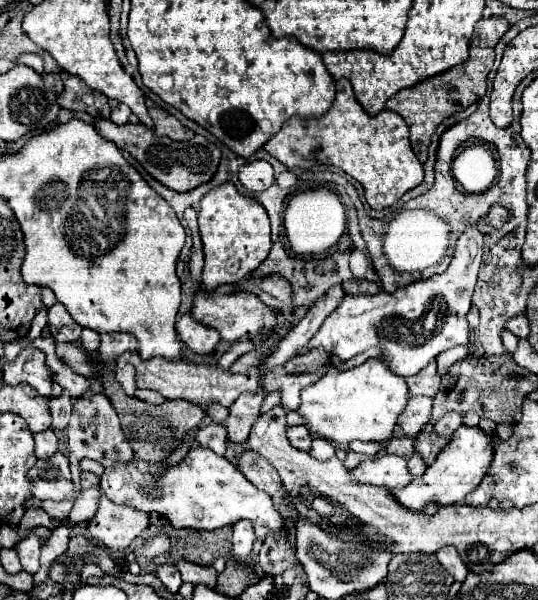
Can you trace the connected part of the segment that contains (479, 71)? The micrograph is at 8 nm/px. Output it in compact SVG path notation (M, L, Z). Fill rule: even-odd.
M503 16L481 18L475 24L475 32L473 32L473 38L471 38L471 44L469 44L469 58L463 64L459 64L455 68L449 68L447 72L441 72L433 78L427 78L427 80L419 82L417 86L399 90L393 98L387 100L385 108L397 112L409 124L411 146L413 146L413 152L417 154L421 164L427 162L427 148L429 148L431 136L437 130L437 126L447 116L453 116L455 112L465 110L469 104L479 102L485 96L485 90L487 90L485 80L487 80L487 74L489 74L489 70L493 66L493 60L495 60L493 48L499 42L499 38L507 32L507 28L509 28L509 24Z

